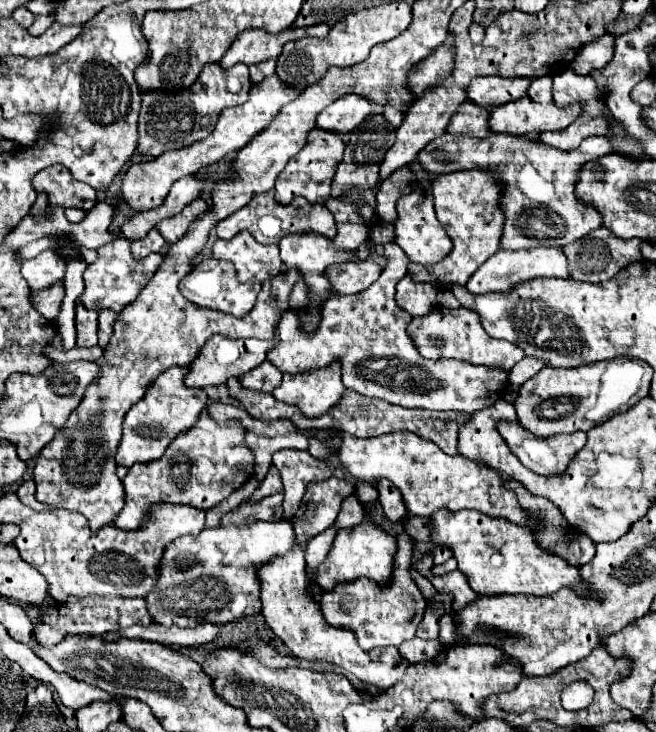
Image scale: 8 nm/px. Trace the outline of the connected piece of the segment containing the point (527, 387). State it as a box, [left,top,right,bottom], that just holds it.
[515,362,609,438]

